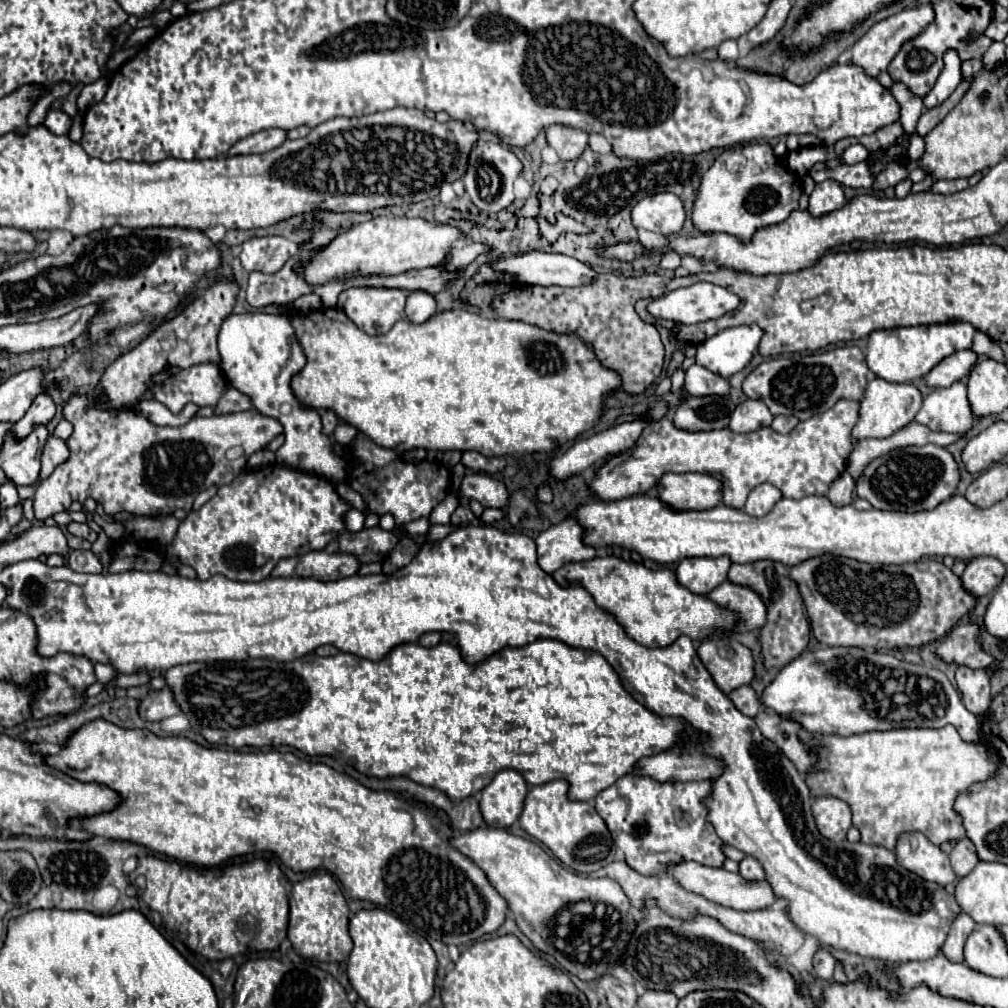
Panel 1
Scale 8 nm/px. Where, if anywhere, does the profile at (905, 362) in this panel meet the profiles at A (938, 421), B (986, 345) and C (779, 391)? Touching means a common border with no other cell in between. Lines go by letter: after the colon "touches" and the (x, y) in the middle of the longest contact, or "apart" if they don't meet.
A: apart
B: touches (972, 339)
C: touches (867, 364)

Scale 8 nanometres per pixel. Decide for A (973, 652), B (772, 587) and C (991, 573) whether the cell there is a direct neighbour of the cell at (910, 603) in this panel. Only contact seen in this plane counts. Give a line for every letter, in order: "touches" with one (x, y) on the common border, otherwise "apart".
A: touches (951, 629)
B: touches (797, 586)
C: touches (968, 590)

